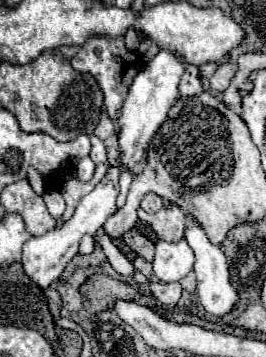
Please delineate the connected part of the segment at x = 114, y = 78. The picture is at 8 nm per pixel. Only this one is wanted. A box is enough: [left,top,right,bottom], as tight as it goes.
[71,38,143,120]

